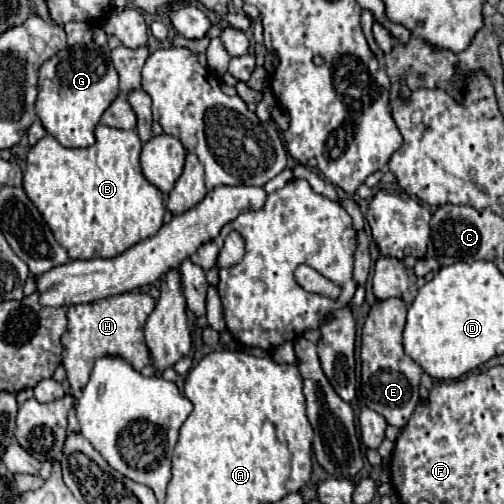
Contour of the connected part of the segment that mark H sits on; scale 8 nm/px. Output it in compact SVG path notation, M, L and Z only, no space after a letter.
M141 291L121 293L87 305L71 305L67 309L69 323L61 337L63 367L67 371L67 381L75 393L79 393L83 385L87 385L91 369L99 357L123 357L137 371L149 365L149 351L143 339L143 329L153 309L155 299L149 293Z

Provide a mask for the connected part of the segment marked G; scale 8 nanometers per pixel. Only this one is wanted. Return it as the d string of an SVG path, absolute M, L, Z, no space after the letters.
M89 43L59 51L39 71L39 97L35 113L43 127L65 147L89 147L95 143L95 127L105 109L119 95L119 75L111 65L109 51Z

